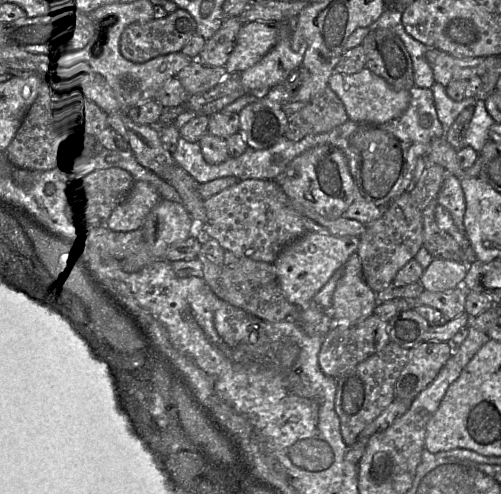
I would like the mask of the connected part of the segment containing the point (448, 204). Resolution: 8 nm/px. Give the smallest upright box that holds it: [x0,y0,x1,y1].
[437,170,466,234]

